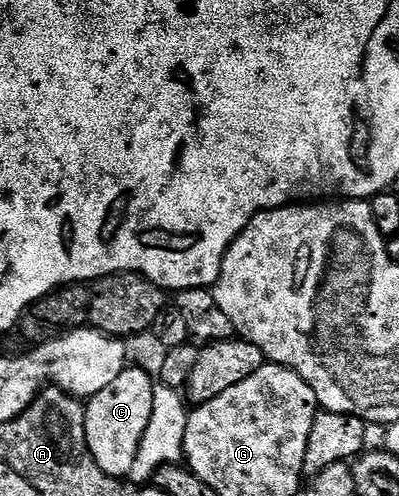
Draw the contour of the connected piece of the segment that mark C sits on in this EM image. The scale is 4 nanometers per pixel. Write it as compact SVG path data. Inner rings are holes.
M126 367L108 387L103 387L85 405L87 447L95 463L107 475L118 479L128 478L140 441L147 430L153 407L154 378L147 371Z

